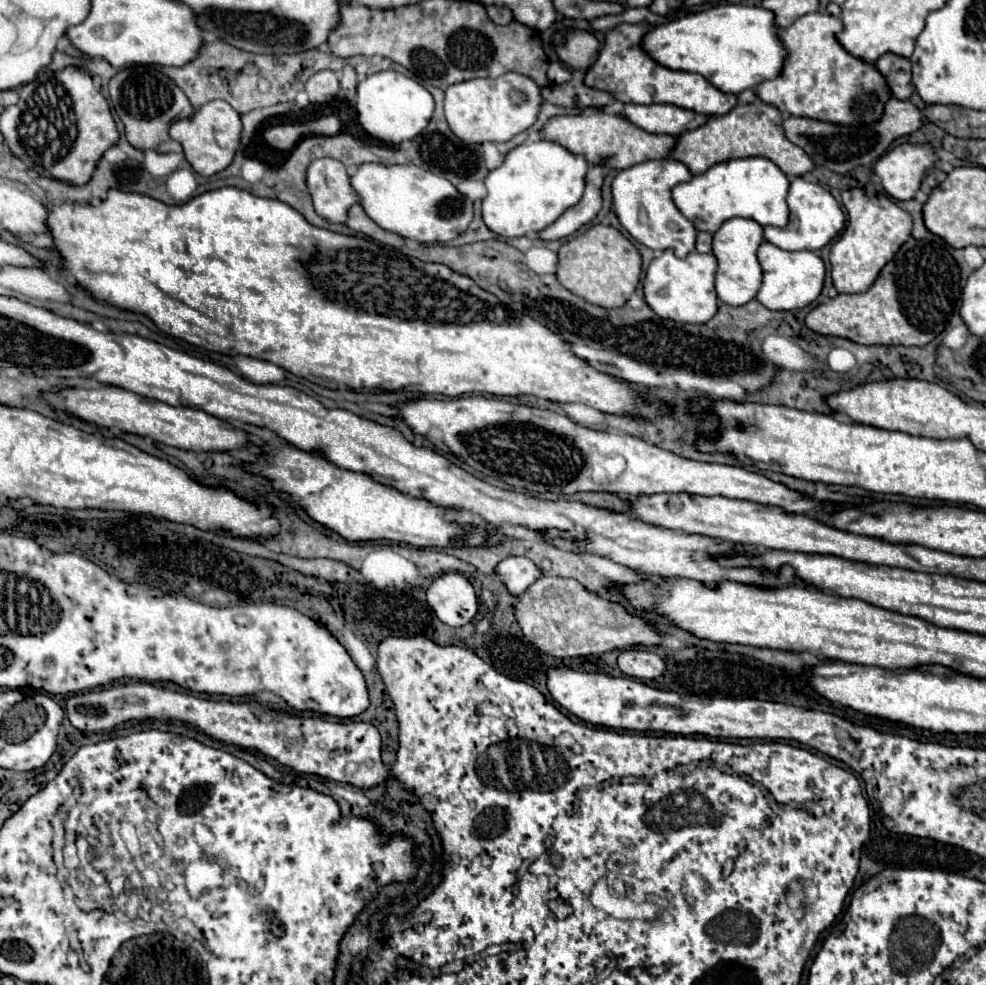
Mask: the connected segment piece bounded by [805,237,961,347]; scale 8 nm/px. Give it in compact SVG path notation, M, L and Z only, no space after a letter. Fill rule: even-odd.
M911 237L907 243L901 245L899 255L889 261L883 271L879 273L873 287L865 293L851 293L851 295L837 295L829 303L817 305L805 319L807 327L821 335L835 335L845 337L861 345L927 345L933 341L947 325L949 315L953 313L955 305L961 299L959 291L961 273L959 265L947 249L947 243L939 237L933 241L929 239L915 239Z

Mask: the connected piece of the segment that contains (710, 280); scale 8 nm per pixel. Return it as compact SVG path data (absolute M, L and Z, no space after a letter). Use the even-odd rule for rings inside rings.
M671 249L659 253L643 281L643 293L649 307L663 319L673 319L679 323L707 323L717 313L717 291L715 291L717 259L713 253L689 253L679 259Z

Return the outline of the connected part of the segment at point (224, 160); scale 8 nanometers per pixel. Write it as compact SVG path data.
M217 99L217 101L205 103L201 109L197 109L191 119L175 121L171 125L169 133L175 141L179 141L183 145L185 159L191 163L191 167L199 175L211 177L231 165L235 151L241 143L241 129L243 129L243 125L241 125L239 113L227 101Z

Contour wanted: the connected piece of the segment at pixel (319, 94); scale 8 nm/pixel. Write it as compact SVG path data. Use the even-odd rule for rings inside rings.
M319 71L307 81L305 91L311 103L327 103L339 91L339 77L333 71Z

